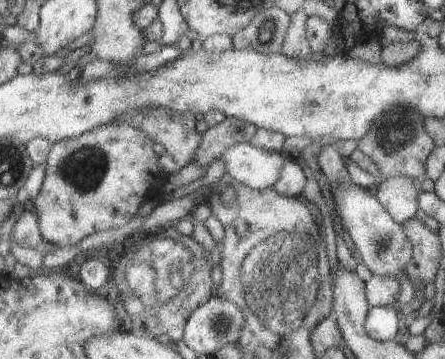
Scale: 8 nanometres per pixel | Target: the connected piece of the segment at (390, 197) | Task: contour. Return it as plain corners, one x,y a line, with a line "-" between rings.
397,175
378,183
376,197
391,218
402,226
420,209
417,202
420,192
419,182
405,175

